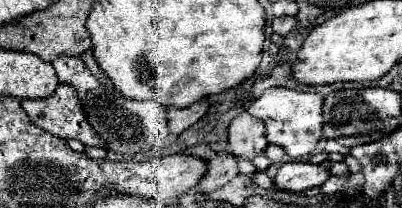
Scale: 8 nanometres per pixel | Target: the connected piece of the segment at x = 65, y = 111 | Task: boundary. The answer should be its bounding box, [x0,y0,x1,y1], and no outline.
[21,83,105,147]

